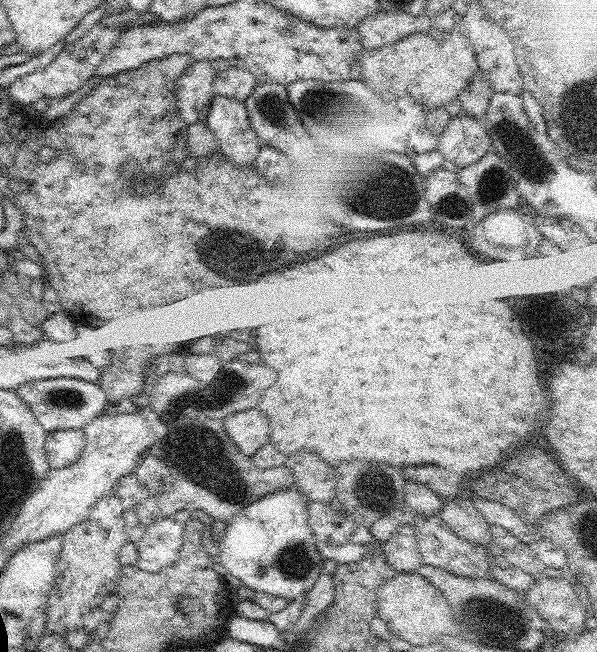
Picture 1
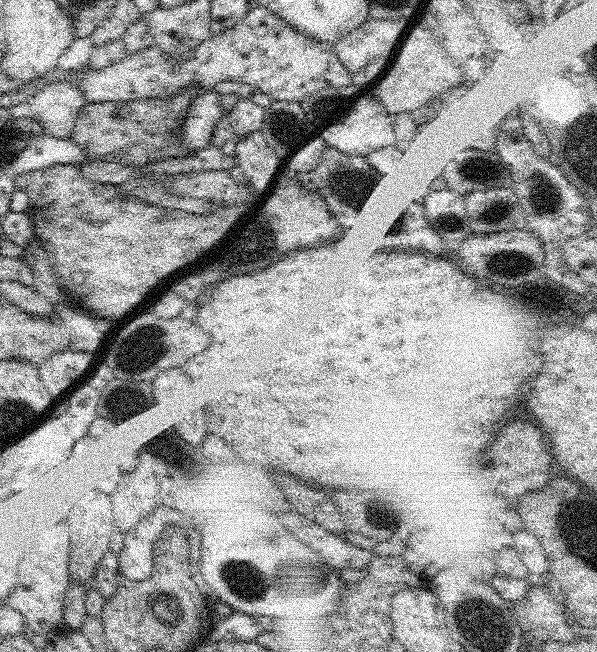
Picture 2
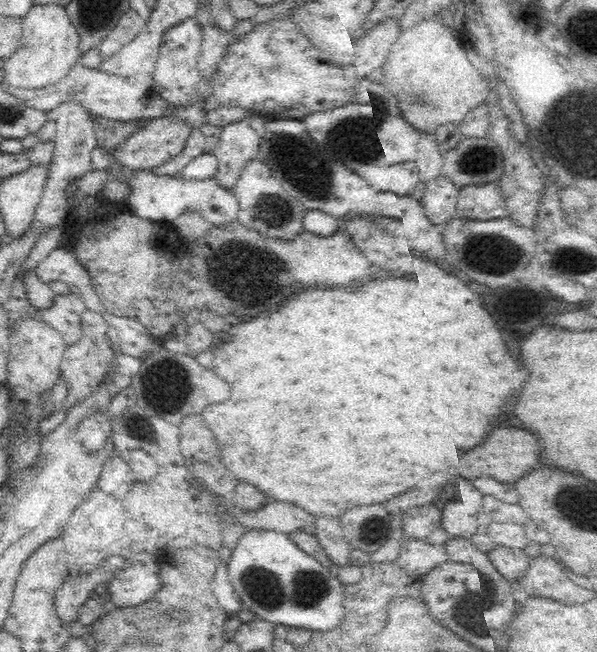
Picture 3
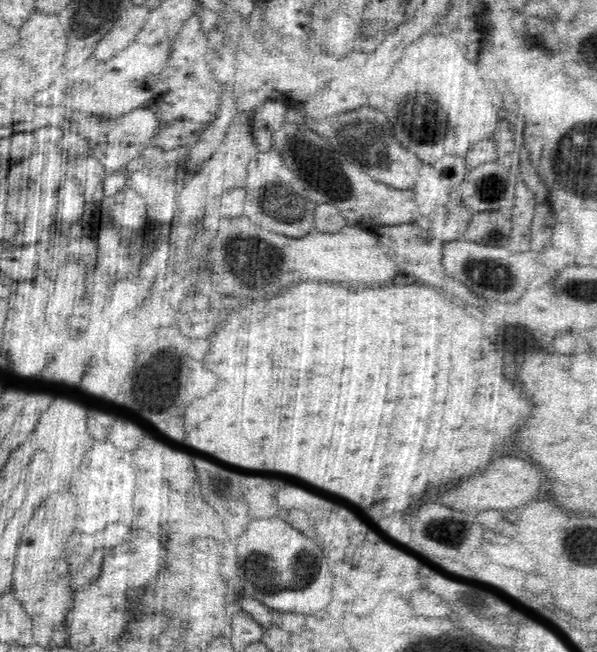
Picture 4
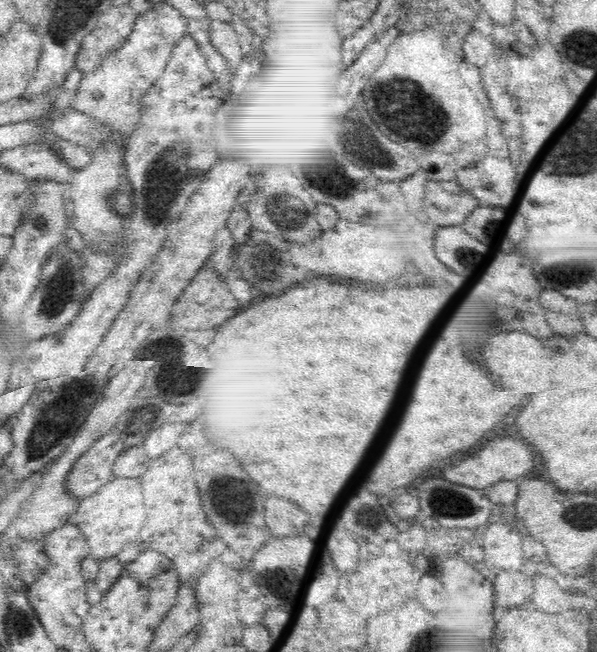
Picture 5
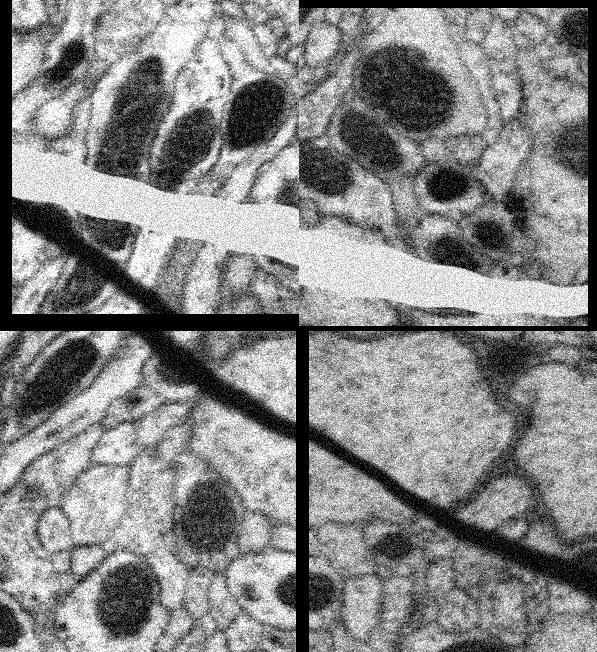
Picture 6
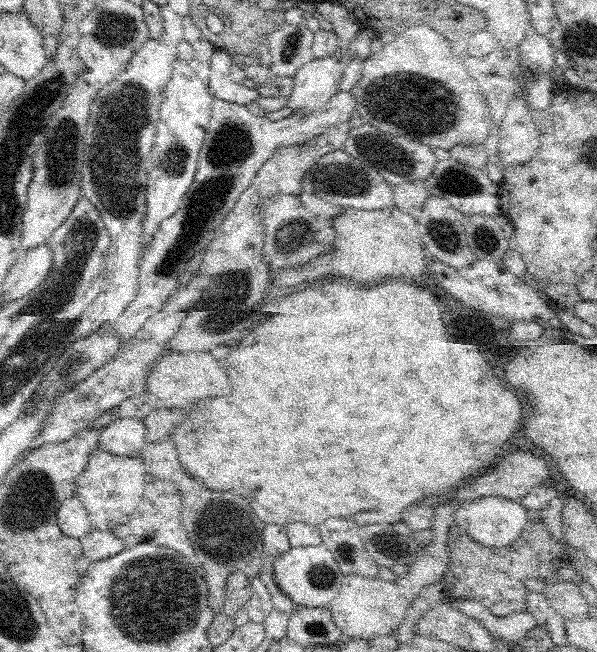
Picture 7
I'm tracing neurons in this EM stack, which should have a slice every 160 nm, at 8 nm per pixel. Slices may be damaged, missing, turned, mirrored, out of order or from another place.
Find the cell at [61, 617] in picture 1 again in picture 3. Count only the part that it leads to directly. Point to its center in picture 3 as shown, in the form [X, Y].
[94, 531]

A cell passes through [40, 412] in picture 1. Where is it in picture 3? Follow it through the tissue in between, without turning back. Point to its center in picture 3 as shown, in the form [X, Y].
[86, 364]

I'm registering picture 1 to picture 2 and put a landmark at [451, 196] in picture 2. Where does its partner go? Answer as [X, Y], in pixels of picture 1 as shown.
[453, 176]

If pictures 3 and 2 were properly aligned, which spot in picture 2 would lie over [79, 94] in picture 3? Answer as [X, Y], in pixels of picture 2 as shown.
[62, 94]

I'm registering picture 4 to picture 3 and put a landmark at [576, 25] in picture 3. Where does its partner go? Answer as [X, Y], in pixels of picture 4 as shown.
[592, 48]

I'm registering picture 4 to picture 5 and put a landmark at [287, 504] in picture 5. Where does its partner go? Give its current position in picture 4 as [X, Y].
[263, 491]

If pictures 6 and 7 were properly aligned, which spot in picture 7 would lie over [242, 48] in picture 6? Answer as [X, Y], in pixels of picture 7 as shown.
[215, 76]

